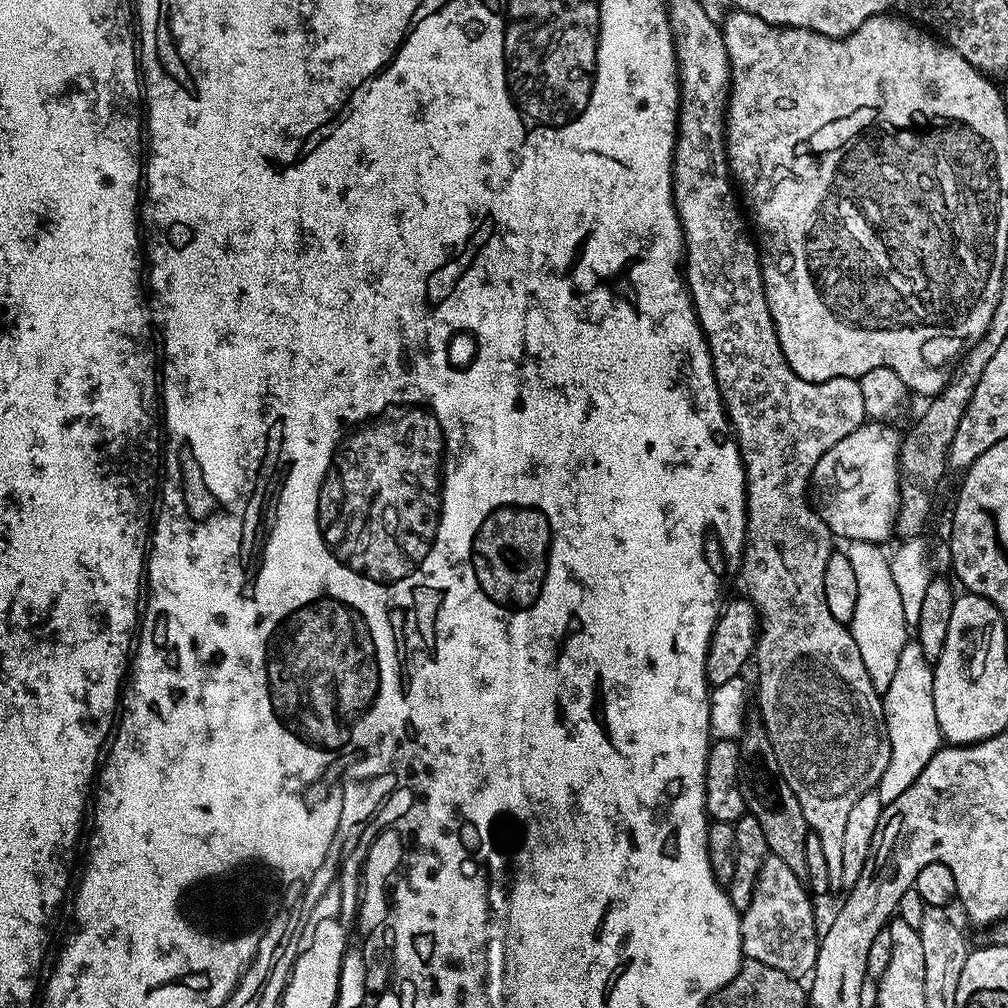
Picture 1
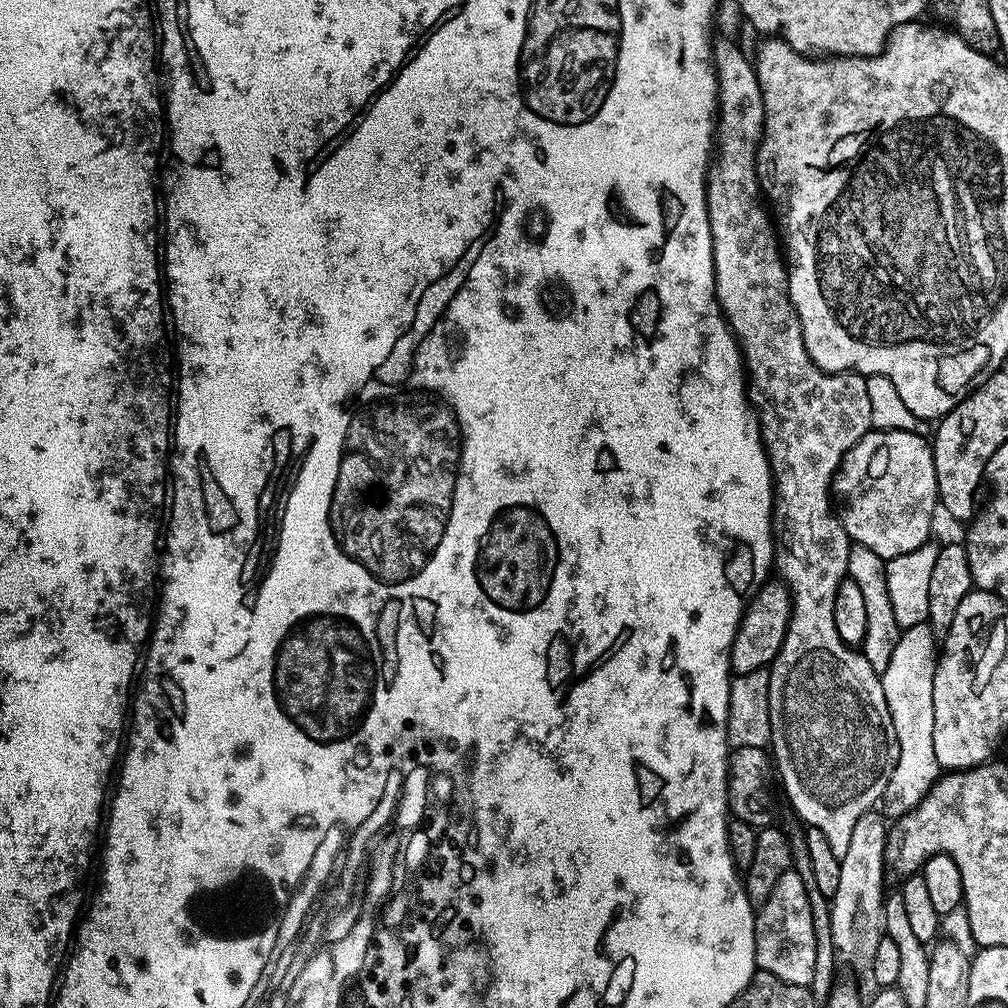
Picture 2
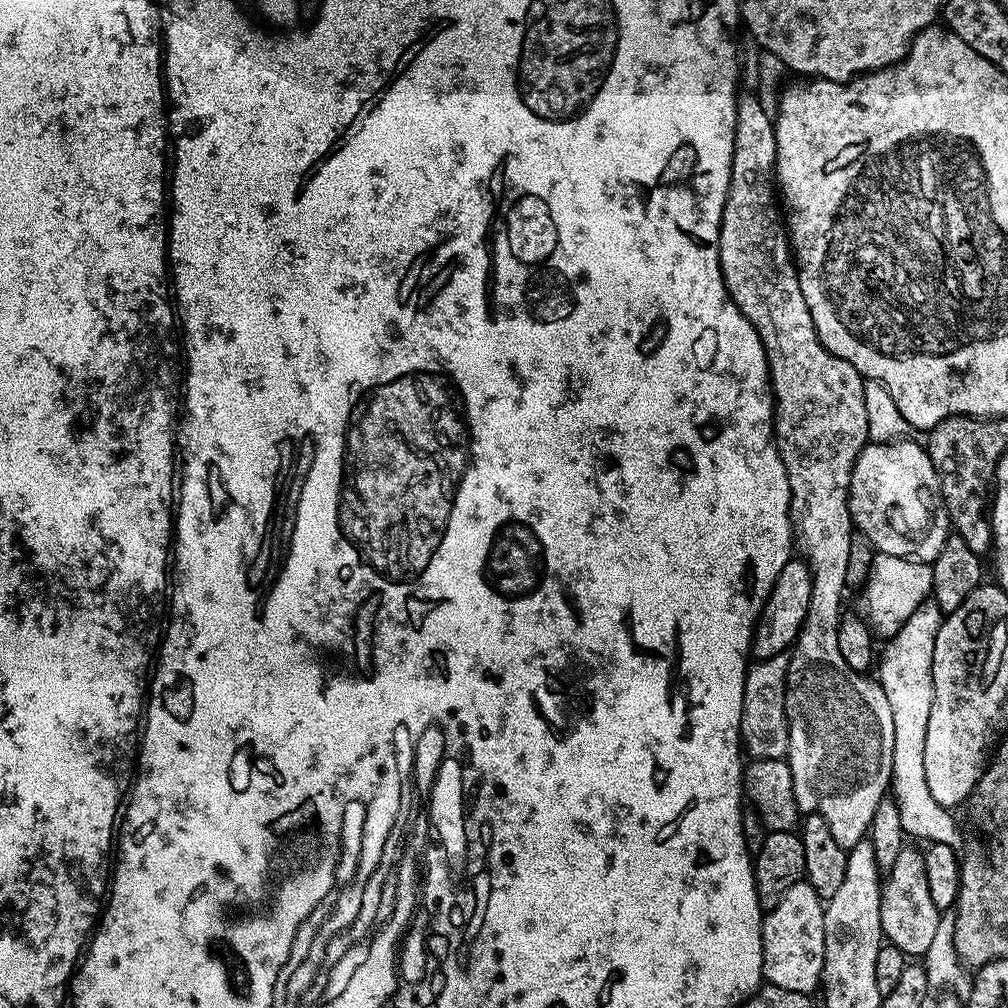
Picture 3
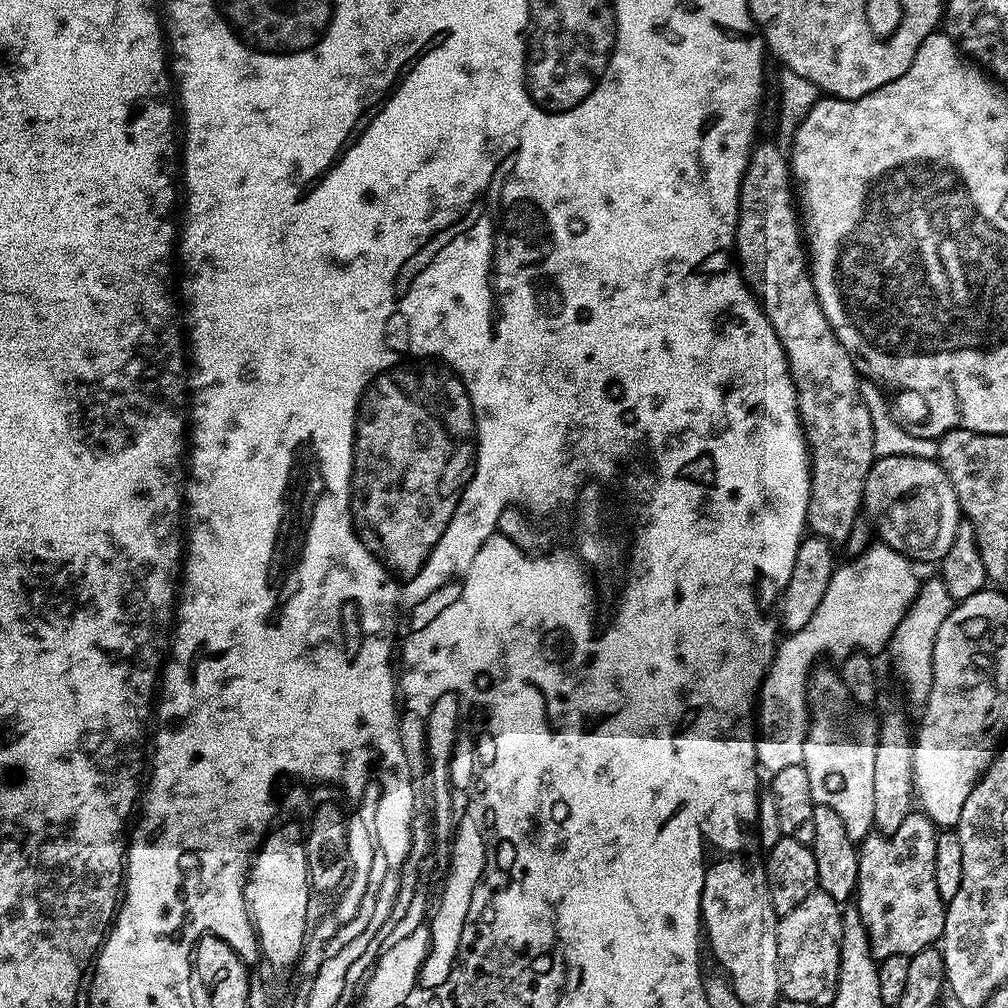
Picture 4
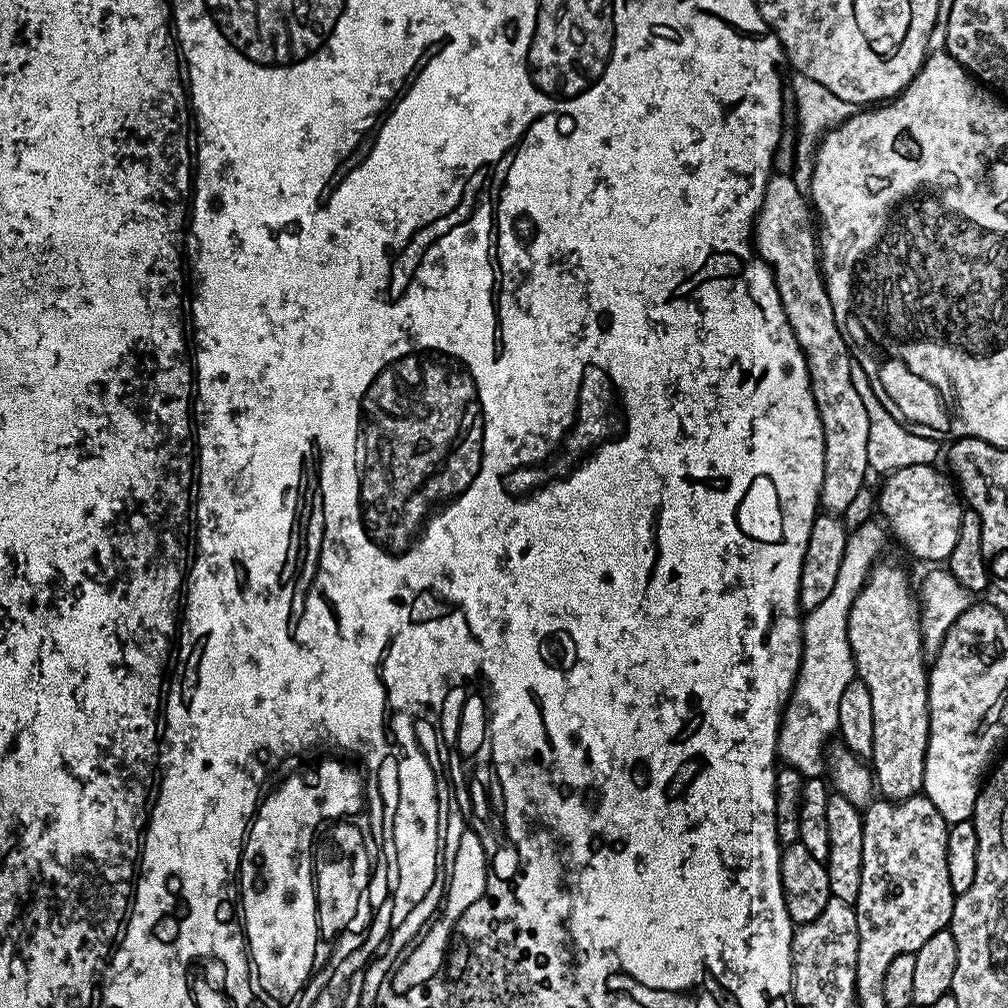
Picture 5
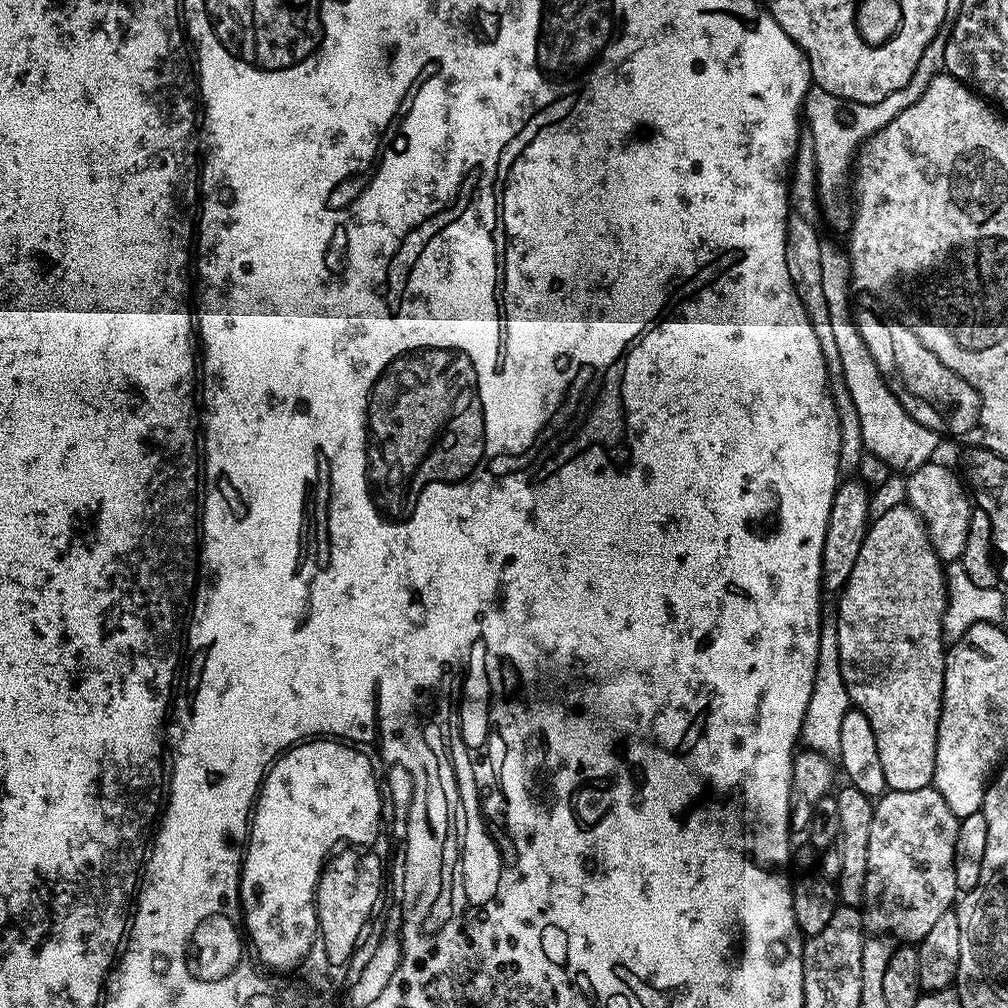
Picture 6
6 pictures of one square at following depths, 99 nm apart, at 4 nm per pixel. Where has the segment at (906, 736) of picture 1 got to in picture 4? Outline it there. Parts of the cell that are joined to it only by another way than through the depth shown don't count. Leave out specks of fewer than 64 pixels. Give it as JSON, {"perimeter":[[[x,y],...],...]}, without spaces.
{"perimeter":[[[939,578],[925,579],[914,602],[906,610],[902,622],[898,622],[898,630],[894,630],[892,635],[892,660],[900,667],[900,676],[904,679],[904,692],[908,695],[909,702],[916,706],[923,706],[928,701],[934,678],[934,638],[938,638],[938,626],[946,622],[953,607],[954,601],[950,590],[946,590],[946,582]]]}

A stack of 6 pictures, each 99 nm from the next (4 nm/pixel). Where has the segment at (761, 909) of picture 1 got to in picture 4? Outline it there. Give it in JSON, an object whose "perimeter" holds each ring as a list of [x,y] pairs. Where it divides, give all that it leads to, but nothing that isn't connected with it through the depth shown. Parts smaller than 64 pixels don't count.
{"perimeter":[[[815,891],[790,914],[776,921],[778,962],[783,995],[794,1002],[810,1002],[814,1006],[831,1005],[840,973],[840,947],[844,933],[841,905],[830,894]]]}

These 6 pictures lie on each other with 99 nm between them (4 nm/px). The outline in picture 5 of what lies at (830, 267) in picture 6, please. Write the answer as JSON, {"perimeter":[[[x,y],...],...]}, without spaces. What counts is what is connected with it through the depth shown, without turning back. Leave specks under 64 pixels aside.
{"perimeter":[[[858,362],[853,363],[851,368],[851,381],[858,388],[858,394],[865,403],[870,419],[869,445],[866,446],[866,452],[868,466],[873,473],[887,474],[896,472],[898,469],[905,469],[906,466],[935,465],[937,463],[938,454],[940,452],[941,455],[942,452],[941,443],[934,439],[922,438],[921,435],[914,435],[912,430],[902,423],[887,406],[873,382],[871,373],[869,376],[865,368]]]}

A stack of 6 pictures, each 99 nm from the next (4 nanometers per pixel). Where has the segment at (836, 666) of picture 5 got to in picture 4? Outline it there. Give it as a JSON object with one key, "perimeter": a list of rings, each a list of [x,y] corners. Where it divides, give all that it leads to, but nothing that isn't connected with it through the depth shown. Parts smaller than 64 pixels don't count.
{"perimeter":[[[873,542],[860,556],[845,559],[845,564],[835,569],[830,578],[830,586],[826,594],[822,594],[822,602],[818,610],[810,617],[810,622],[802,626],[802,630],[787,633],[777,643],[776,656],[772,665],[760,684],[756,698],[754,713],[754,731],[756,733],[756,763],[765,773],[771,774],[778,770],[786,770],[789,766],[803,764],[802,750],[806,750],[806,734],[810,709],[808,707],[808,678],[814,671],[816,659],[825,652],[828,656],[843,658],[859,650],[865,654],[877,654],[892,643],[894,630],[898,630],[898,622],[906,614],[906,610],[914,602],[922,583],[916,577],[913,561],[903,552],[894,550],[889,544]]]}

